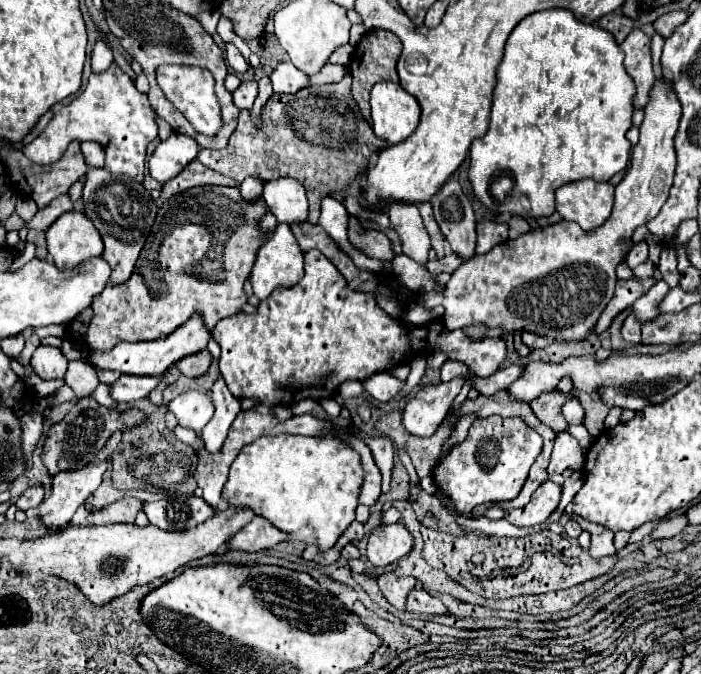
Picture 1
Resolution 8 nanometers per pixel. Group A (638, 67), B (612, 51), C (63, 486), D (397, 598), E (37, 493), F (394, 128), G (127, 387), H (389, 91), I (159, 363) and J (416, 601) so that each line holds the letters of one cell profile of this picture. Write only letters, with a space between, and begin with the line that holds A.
A
B
C
D
E
F H
G
I
J

